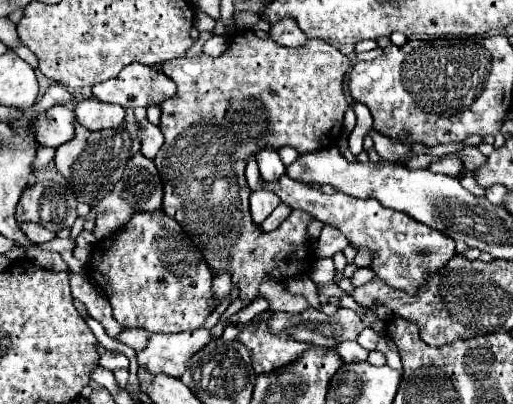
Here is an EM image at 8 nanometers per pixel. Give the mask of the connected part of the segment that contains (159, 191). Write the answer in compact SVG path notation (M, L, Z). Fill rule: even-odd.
M135 154L135 158L131 158L123 170L123 178L115 184L115 188L97 204L91 206L91 212L97 214L95 218L95 230L93 236L97 240L103 240L107 236L111 236L115 230L119 230L133 214L137 212L153 212L157 208L161 208L163 202L163 184L159 178L159 172L153 164L153 160L145 158L143 154Z

